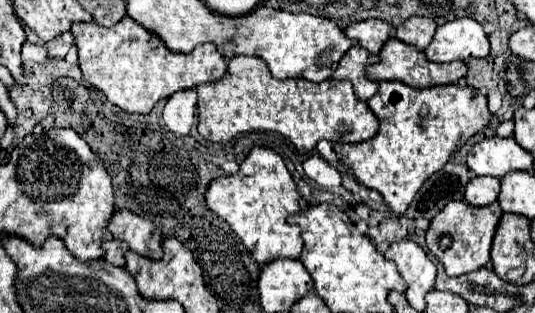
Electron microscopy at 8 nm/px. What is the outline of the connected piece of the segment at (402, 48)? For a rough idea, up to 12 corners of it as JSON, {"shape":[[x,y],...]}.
{"shape":[[388,38],[380,62],[366,68],[374,82],[412,88],[456,84],[464,62],[436,64],[418,48]]}

